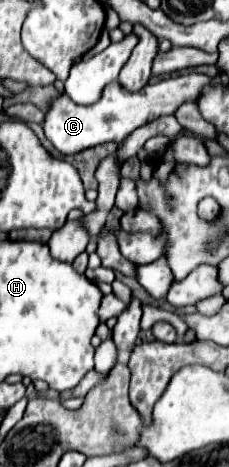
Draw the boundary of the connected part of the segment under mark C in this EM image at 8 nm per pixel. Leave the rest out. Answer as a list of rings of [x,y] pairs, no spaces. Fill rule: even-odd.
[[[183,74],[177,78],[165,78],[157,84],[147,84],[139,92],[127,92],[119,88],[119,82],[111,82],[103,88],[101,98],[95,104],[81,106],[75,104],[65,92],[55,96],[45,112],[43,130],[45,136],[53,142],[53,146],[61,154],[77,154],[79,150],[103,144],[103,142],[123,142],[127,134],[131,134],[135,128],[167,114],[175,114],[175,110],[183,102],[197,102],[203,94],[203,88],[211,82],[205,74]]]

